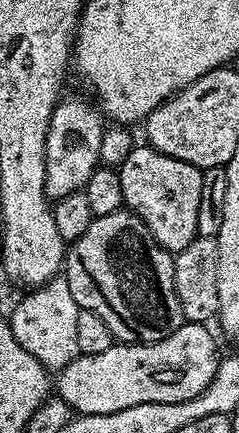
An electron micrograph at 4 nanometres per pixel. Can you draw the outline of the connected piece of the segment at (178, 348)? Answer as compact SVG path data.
M184 323L160 341L137 345L116 343L109 347L109 351L101 351L101 355L85 353L77 356L64 369L58 370L58 400L70 405L76 414L95 416L109 415L143 403L181 403L193 399L208 387L221 360L221 352L215 346L215 337L207 329L210 328L203 323Z

